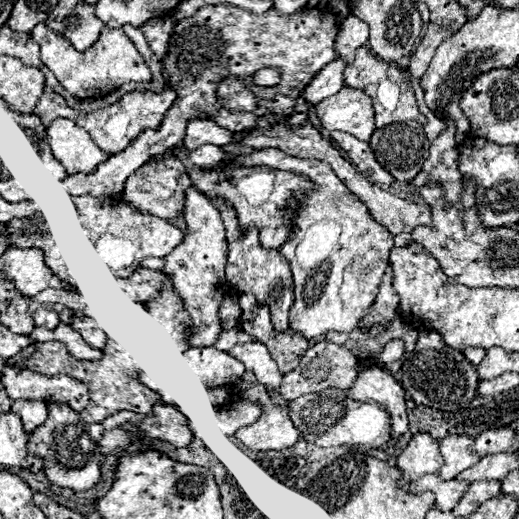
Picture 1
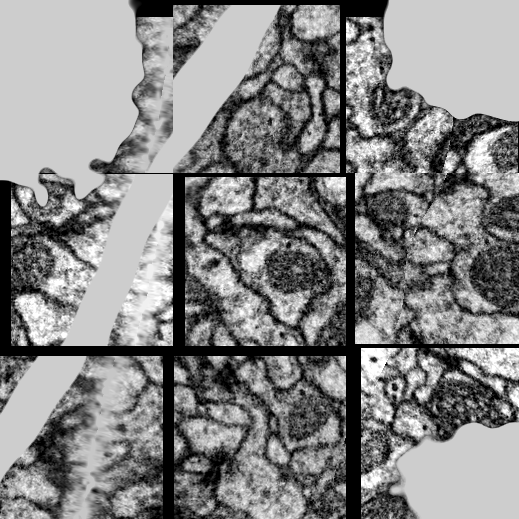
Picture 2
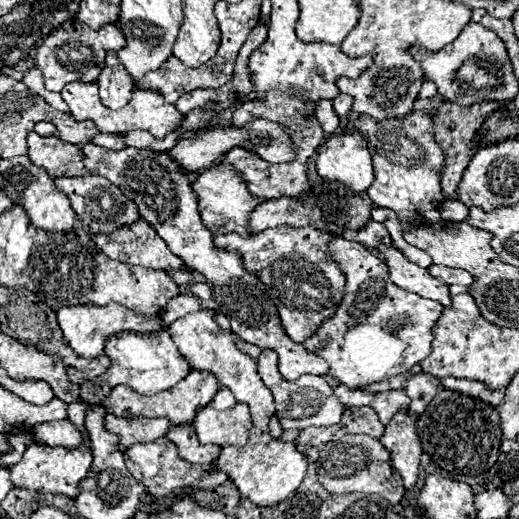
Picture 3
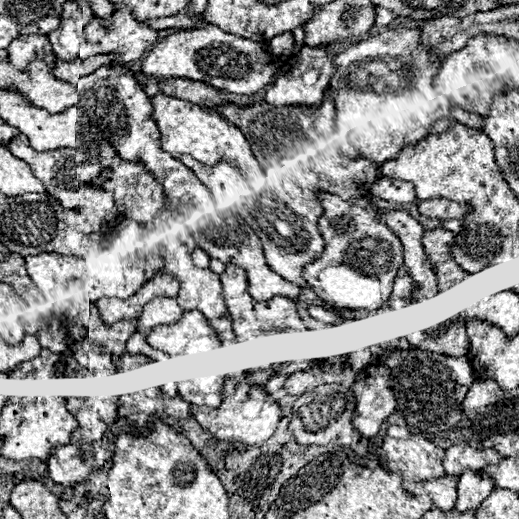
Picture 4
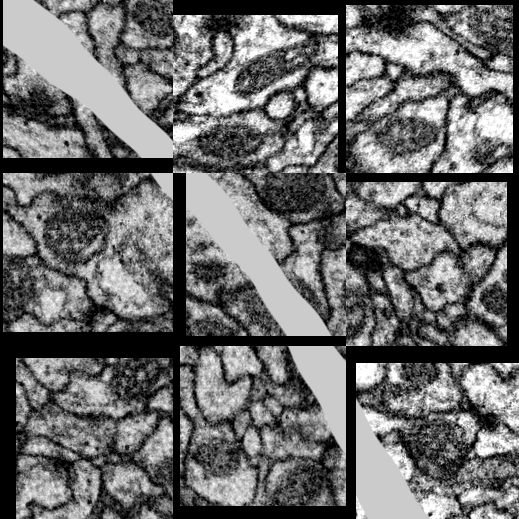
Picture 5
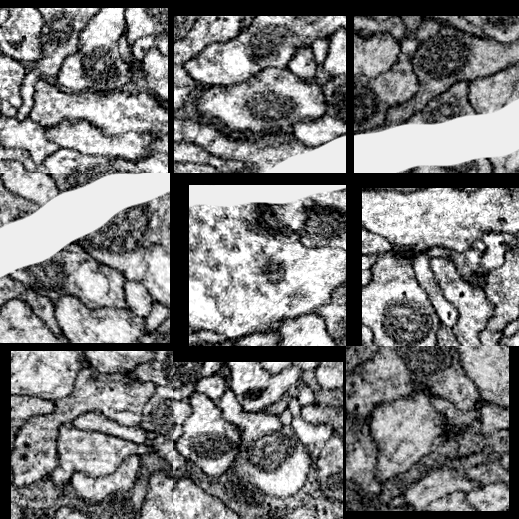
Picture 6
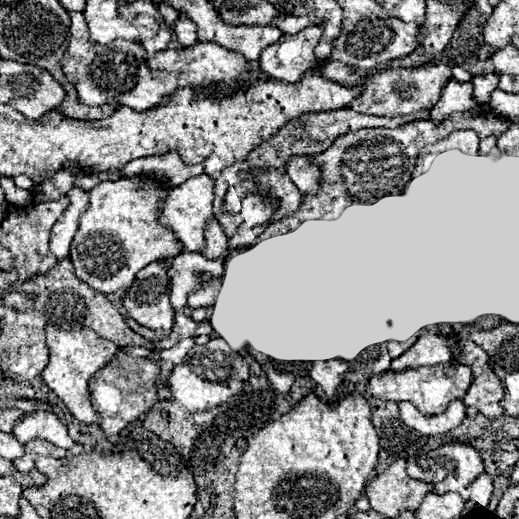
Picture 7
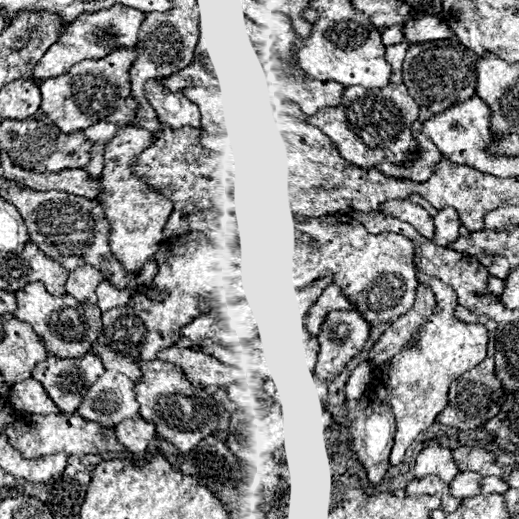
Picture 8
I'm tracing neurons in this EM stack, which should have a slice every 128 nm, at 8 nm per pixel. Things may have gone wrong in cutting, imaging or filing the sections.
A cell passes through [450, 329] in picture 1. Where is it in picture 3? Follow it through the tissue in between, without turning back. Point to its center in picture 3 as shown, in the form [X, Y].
[467, 343]

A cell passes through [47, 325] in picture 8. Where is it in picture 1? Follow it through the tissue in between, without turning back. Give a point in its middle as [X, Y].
[25, 265]

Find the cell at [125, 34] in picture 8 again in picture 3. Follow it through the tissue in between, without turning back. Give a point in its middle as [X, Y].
[74, 55]

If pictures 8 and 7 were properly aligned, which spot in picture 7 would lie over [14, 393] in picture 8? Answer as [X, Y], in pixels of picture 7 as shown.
[447, 338]

